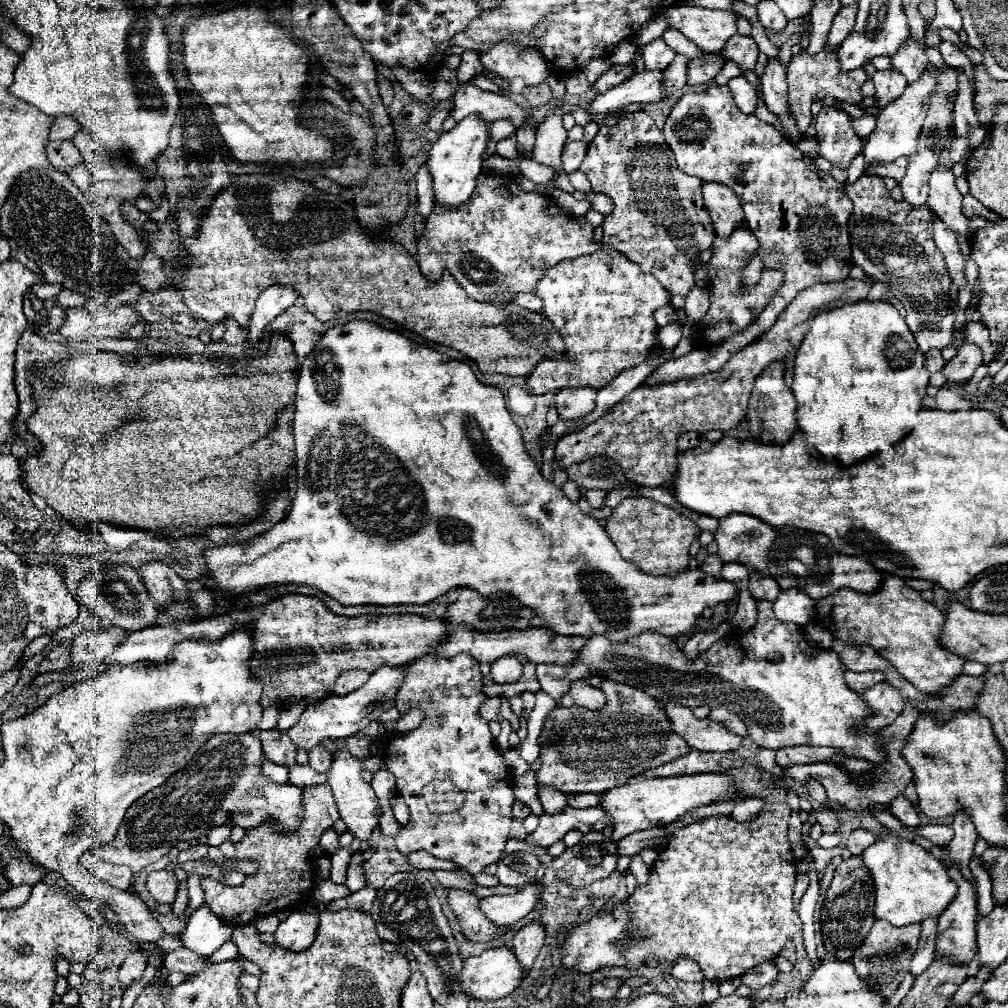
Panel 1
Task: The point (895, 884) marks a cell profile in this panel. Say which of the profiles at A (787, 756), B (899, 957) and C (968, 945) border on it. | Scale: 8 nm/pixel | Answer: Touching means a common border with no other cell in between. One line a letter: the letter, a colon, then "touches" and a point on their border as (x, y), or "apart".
A: apart
B: touches (895, 925)
C: touches (955, 893)

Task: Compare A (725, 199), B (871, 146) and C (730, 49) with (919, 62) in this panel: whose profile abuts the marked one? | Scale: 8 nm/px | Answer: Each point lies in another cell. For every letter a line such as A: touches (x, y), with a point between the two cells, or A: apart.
A: apart
B: touches (915, 79)
C: apart

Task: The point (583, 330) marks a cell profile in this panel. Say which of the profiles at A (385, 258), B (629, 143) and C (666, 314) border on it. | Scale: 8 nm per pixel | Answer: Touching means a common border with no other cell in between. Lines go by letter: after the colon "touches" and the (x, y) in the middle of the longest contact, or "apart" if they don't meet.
A: touches (561, 338)
B: touches (639, 267)
C: touches (655, 311)

